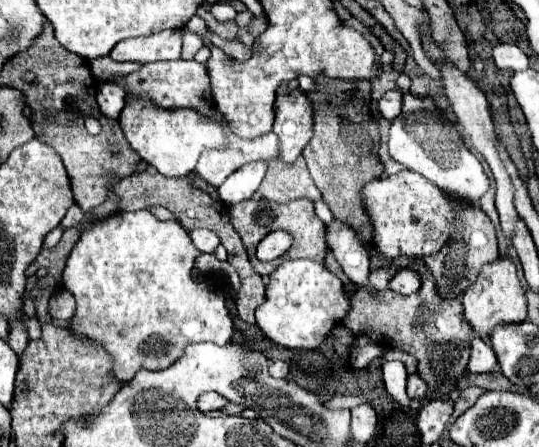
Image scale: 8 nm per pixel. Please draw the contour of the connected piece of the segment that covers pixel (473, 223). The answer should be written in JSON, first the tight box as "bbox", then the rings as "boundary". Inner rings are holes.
{"bbox":[425,205,499,299],"boundary":[[[467,205],[467,211],[461,213],[461,219],[463,219],[463,227],[451,235],[447,245],[437,255],[425,259],[425,265],[435,281],[437,293],[443,295],[443,299],[461,299],[463,291],[479,277],[481,267],[499,259],[495,227],[491,225],[489,217],[479,207]]]}

